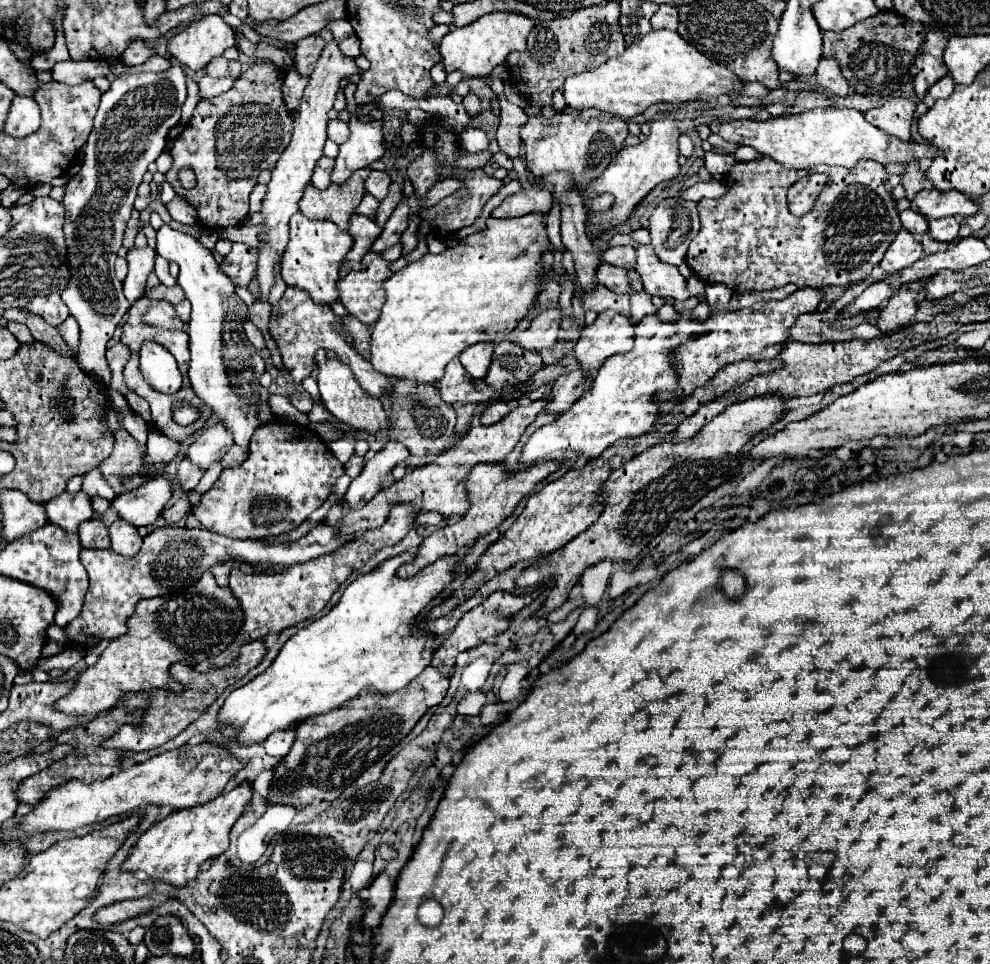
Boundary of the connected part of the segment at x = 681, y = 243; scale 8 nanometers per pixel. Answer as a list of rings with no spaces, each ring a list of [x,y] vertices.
[[[668,198],[660,202],[648,222],[652,248],[662,262],[680,266],[686,258],[688,244],[700,230],[696,202],[682,198]]]

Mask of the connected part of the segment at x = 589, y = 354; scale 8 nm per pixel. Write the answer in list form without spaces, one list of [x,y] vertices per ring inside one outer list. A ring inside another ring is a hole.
[[[614,310],[598,314],[594,324],[582,330],[582,338],[576,342],[574,352],[584,372],[596,374],[602,362],[614,354],[632,350],[634,322],[632,318]]]

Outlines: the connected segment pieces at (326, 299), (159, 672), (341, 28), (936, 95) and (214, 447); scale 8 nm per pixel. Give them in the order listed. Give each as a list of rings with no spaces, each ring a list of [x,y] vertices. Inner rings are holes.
[[[298,212],[290,218],[290,242],[282,258],[282,278],[288,286],[304,288],[316,304],[334,304],[340,300],[340,266],[352,246],[354,238],[330,220],[308,220]]]
[[[206,572],[200,582],[166,596],[140,602],[136,606],[136,614],[128,620],[128,634],[112,640],[98,658],[98,664],[86,668],[78,676],[74,690],[60,698],[54,706],[74,716],[96,716],[100,712],[112,710],[126,692],[156,688],[170,688],[176,692],[186,690],[184,684],[170,676],[170,666],[180,660],[198,664],[224,652],[234,642],[242,624],[244,612],[232,590],[228,586],[220,588],[214,580],[214,574]]]
[[[338,19],[337,21],[332,20],[327,23],[327,27],[331,30],[335,41],[341,42],[347,37],[349,37],[352,33],[354,33],[354,30],[348,22],[348,19]]]
[[[944,76],[928,90],[928,94],[932,96],[932,100],[940,100],[940,98],[948,98],[952,90],[954,90],[954,80],[950,76]]]
[[[214,424],[196,438],[196,442],[188,448],[186,458],[190,458],[196,466],[208,468],[212,462],[222,460],[222,456],[230,450],[232,444],[234,444],[234,438],[230,430],[222,424]]]

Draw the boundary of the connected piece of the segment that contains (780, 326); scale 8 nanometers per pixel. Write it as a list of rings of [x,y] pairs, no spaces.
[[[706,284],[706,302],[710,306],[716,306],[718,312],[714,312],[706,324],[712,326],[710,334],[690,338],[684,346],[680,346],[674,354],[674,362],[678,368],[678,390],[676,394],[658,394],[658,400],[672,400],[676,396],[688,396],[692,390],[706,386],[714,374],[736,360],[764,360],[764,358],[774,358],[780,354],[784,344],[792,342],[790,338],[790,328],[794,326],[796,318],[804,312],[816,312],[824,292],[816,288],[800,288],[786,300],[770,300],[770,302],[758,302],[750,308],[738,310],[738,312],[726,312],[726,306],[732,298],[732,290],[724,284]]]

